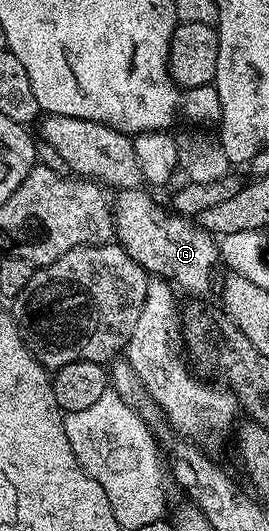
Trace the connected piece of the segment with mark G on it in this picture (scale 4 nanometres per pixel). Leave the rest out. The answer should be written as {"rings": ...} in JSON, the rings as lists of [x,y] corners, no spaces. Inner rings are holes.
{"rings":[[[143,187],[119,189],[113,197],[114,236],[118,244],[148,274],[180,290],[183,288],[187,293],[205,296],[215,277],[215,261],[217,265],[220,260],[216,238],[186,216],[171,215],[167,218],[162,207],[146,191]]]}

